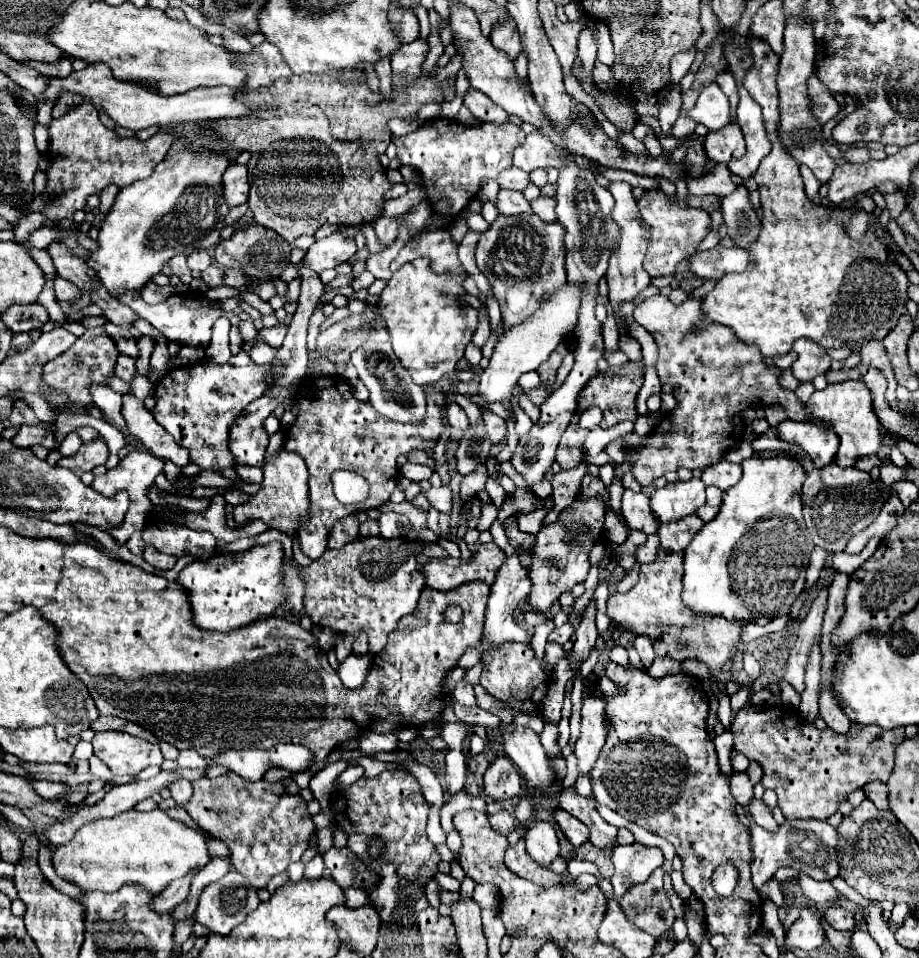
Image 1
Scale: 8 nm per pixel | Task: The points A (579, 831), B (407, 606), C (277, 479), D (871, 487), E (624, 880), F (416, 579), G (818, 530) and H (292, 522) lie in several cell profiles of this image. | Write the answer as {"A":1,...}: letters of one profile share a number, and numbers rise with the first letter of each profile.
{"A":1,"B":2,"C":3,"D":4,"E":5,"F":2,"G":4,"H":3}

